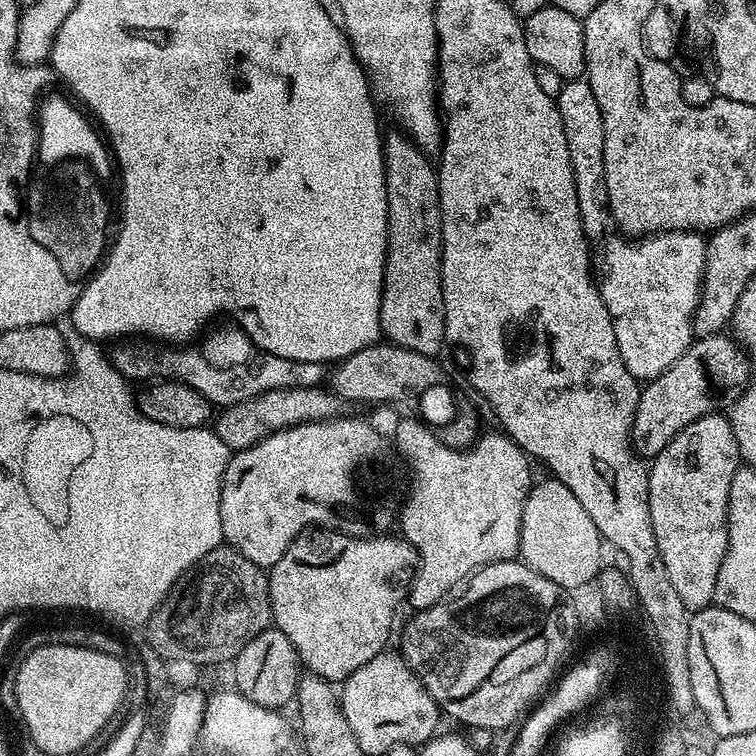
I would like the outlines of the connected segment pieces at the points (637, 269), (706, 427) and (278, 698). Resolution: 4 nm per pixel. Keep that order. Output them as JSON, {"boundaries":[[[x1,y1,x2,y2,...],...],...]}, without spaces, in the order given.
{"boundaries":[[[659,232,637,240,614,235,603,243,606,274,600,282,601,296,615,322,615,337,626,368,637,381,647,382,664,373,692,344,693,314,703,291,707,239,697,232]],[[713,414,711,416,703,416,694,422,690,422,690,426,686,426,676,437,666,446,666,450,659,452,651,461,648,469,648,501,650,502,650,518,654,526,654,538,658,542,658,550,662,562,666,562,666,570,670,573,670,582,674,582,674,590,678,590,678,598,682,598,682,602,690,610,699,610,709,607,715,601,714,582,718,582,718,566,722,566,722,558,728,549,728,499,730,498,730,482,734,478,737,468,741,467,740,447,732,433,732,422,727,415]],[[275,626,269,628,258,638,250,638,246,646,235,658,236,667,235,691,241,692,250,702,258,702,258,706,284,710,287,704,291,705,296,699,296,687,302,675,302,665,296,655,294,646,286,634]]]}

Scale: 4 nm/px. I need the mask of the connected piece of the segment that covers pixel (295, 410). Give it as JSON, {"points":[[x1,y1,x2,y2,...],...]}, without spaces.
{"points":[[322,386,266,390,254,398,246,398,246,402,221,407,214,420,214,430,218,438,222,438,222,442,226,442,226,446,233,453,237,453,262,443,266,437,275,432,281,432,299,424,331,420,333,416,341,415,340,407,342,407,340,397]]}

